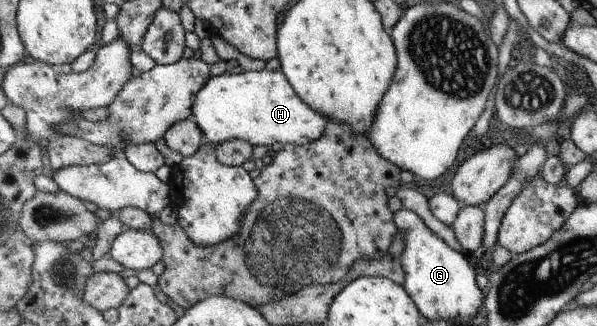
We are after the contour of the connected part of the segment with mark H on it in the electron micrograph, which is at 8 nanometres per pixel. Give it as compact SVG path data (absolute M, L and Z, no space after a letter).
M267 69L245 71L239 74L226 71L218 76L210 76L205 86L195 95L192 113L195 115L196 123L202 130L202 134L205 134L216 146L235 139L241 139L257 146L271 146L275 142L285 145L308 145L311 141L323 136L326 122L329 121L302 100L282 72Z

